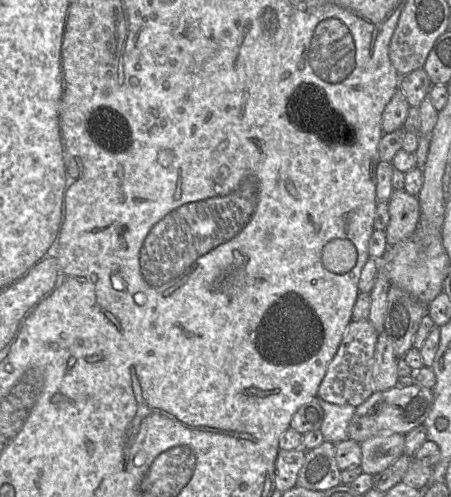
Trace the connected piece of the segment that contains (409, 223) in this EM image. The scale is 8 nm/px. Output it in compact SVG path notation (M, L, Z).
M394 189L389 204L390 220L385 229L388 246L395 245L416 230L420 220L420 202L405 190Z

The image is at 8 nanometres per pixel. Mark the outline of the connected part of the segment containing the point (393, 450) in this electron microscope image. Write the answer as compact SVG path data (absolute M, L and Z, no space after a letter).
M387 433L360 443L362 472L372 476L389 467L404 454L405 434Z

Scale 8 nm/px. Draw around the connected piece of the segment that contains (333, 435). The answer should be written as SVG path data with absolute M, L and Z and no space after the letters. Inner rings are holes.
M320 398L318 402L323 410L323 421L320 431L323 434L324 440L333 444L348 440L348 426L356 407L332 404Z

